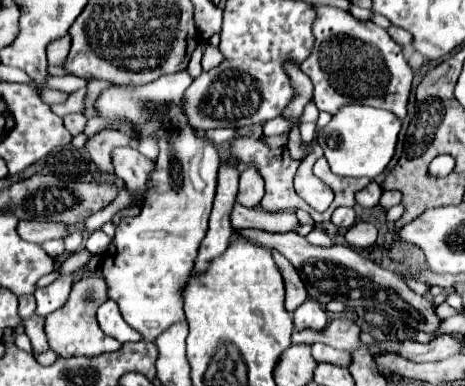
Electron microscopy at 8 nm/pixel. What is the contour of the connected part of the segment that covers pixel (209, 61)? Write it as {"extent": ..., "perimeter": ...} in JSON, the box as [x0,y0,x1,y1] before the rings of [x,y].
{"extent":[201,46,225,72],"perimeter":[[[207,46],[205,48],[205,54],[203,54],[203,60],[201,60],[201,66],[207,72],[207,70],[219,66],[223,60],[225,60],[225,56],[221,54],[221,50],[217,46]]]}

